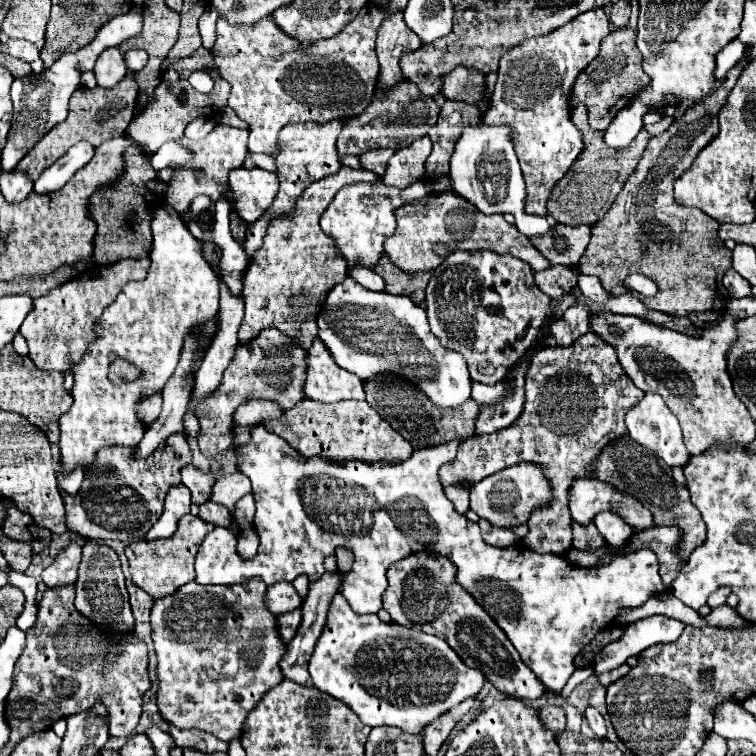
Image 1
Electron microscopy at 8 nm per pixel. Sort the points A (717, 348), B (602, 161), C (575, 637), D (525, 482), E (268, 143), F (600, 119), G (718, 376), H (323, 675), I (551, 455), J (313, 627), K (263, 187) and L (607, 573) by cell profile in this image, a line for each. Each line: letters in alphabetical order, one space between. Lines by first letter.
A G
B
C L
D
E
F
H
I
J
K

